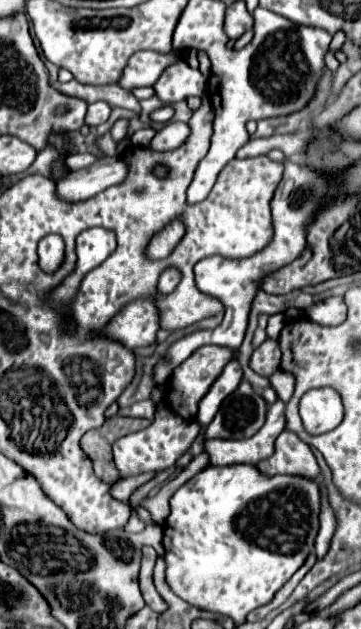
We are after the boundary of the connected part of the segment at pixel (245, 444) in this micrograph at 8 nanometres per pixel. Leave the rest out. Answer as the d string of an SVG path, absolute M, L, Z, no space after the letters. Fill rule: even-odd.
M276 400L274 404L268 406L266 410L266 422L264 426L256 432L256 436L246 438L246 440L206 440L204 442L204 452L208 454L210 466L230 466L230 464L256 464L264 458L268 458L274 452L274 442L284 430L286 420L284 420L284 402Z

